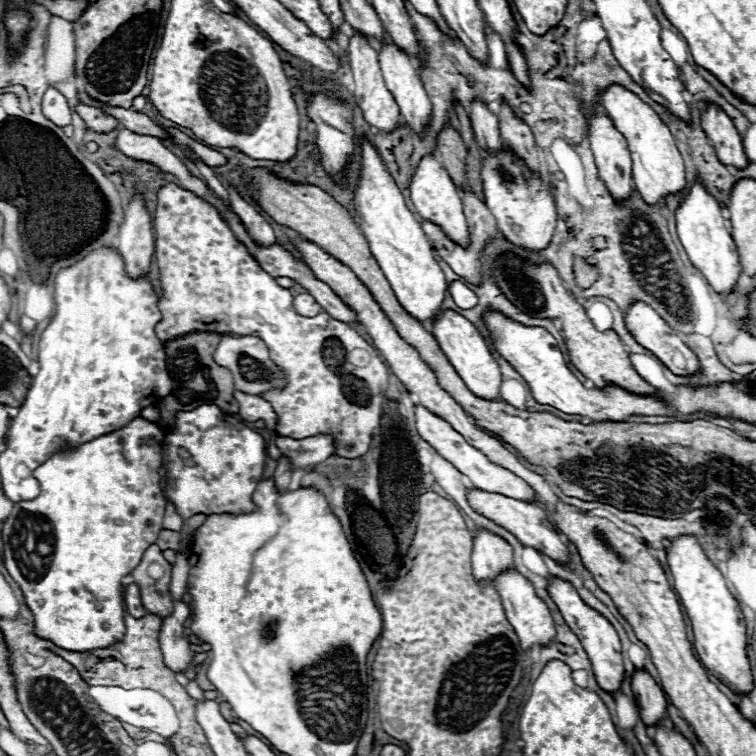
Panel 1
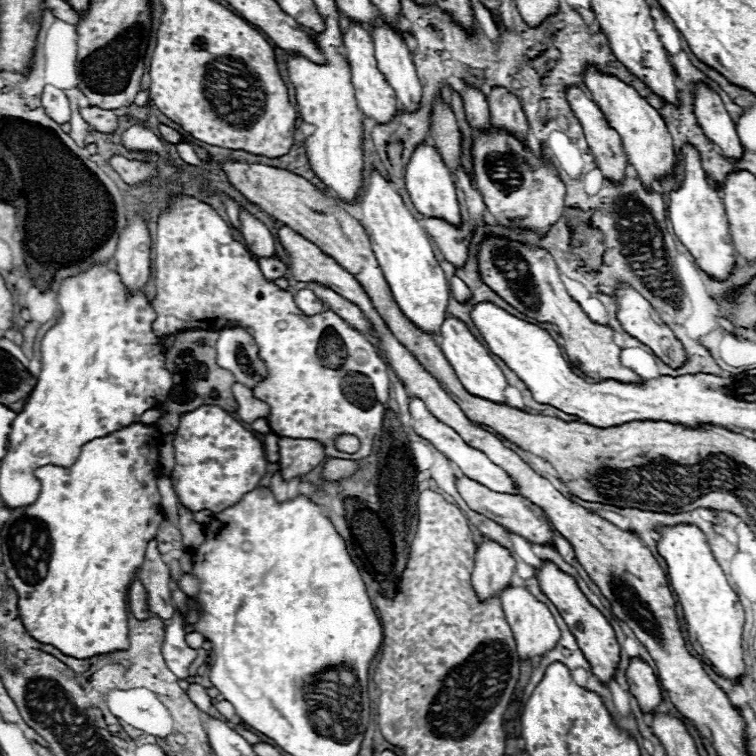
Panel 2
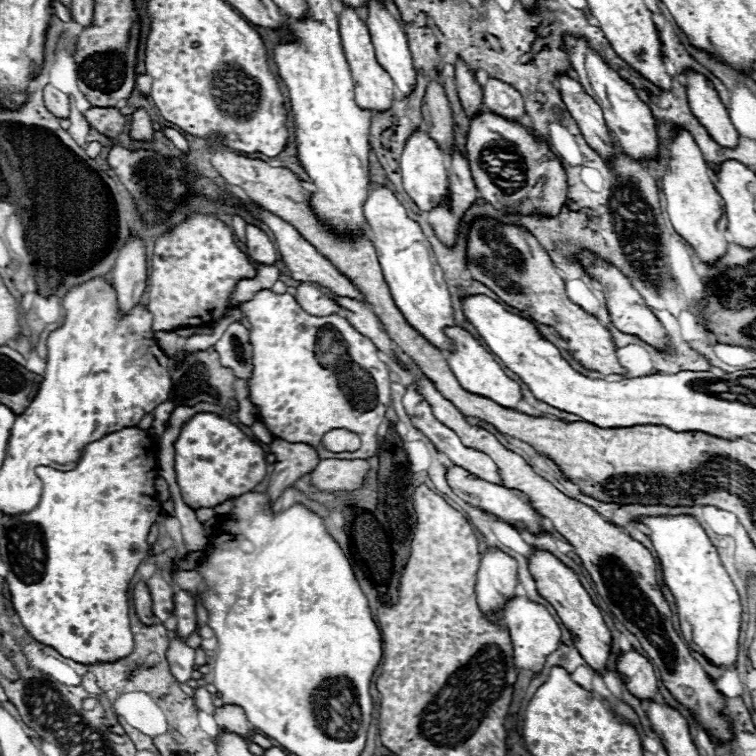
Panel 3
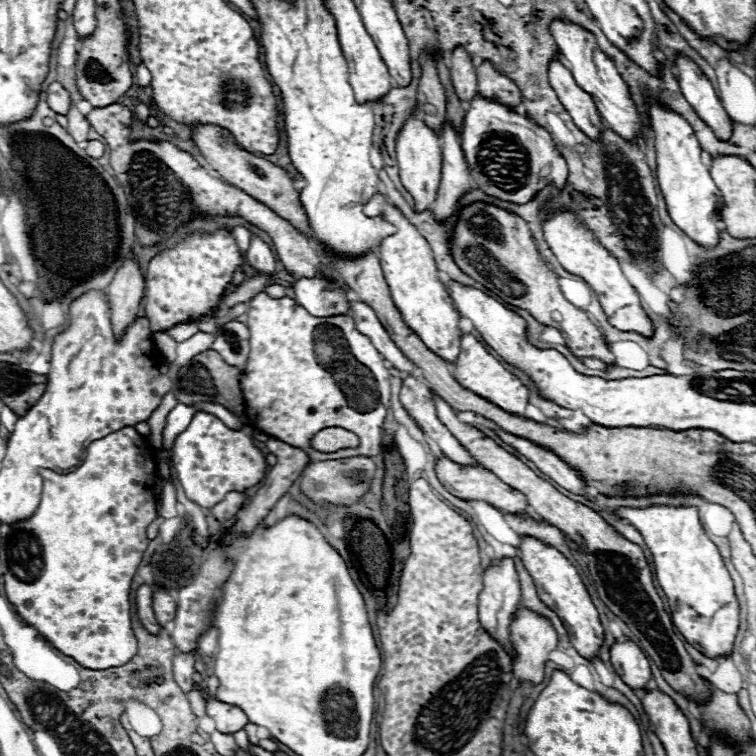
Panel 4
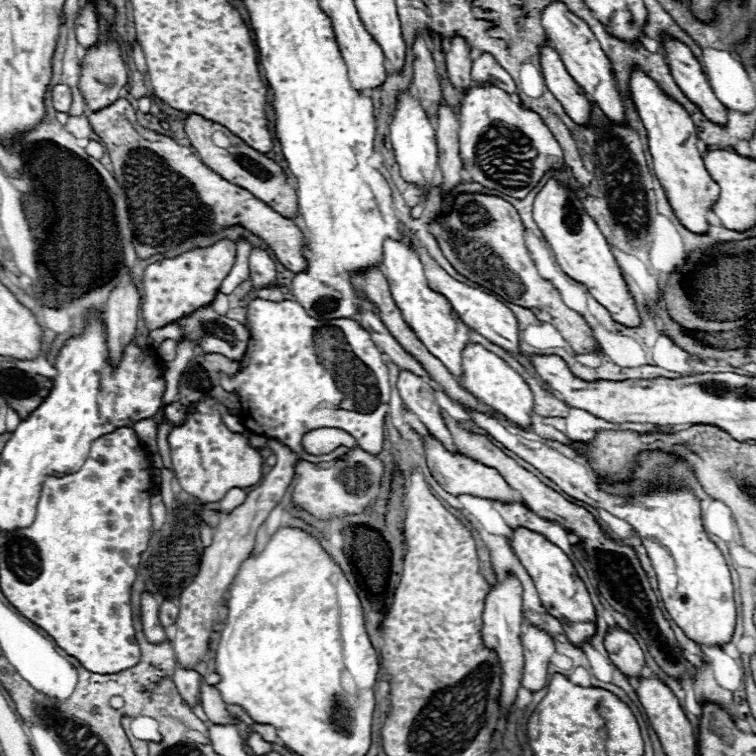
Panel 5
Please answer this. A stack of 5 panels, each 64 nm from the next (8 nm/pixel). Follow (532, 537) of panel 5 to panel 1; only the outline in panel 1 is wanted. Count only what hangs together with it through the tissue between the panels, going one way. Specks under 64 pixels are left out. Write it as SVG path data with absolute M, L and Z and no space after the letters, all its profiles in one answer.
M550 576L550 582L548 582L548 594L550 598L554 600L554 604L558 606L560 614L564 616L566 624L570 626L570 630L576 634L576 638L580 640L584 652L588 654L588 660L592 664L592 670L594 670L594 676L596 676L596 682L600 684L600 688L604 688L606 692L616 692L620 688L620 682L624 678L624 662L622 662L622 648L620 648L620 638L616 634L616 630L612 628L612 624L600 614L596 612L594 608L590 608L576 592L576 588L562 580L562 578L556 578L556 576Z

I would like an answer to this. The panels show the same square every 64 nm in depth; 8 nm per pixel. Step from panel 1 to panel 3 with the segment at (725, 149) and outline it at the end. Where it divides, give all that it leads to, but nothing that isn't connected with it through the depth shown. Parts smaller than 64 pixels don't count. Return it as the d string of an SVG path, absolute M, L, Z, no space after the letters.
M686 70L684 74L686 74L684 78L686 96L690 108L694 110L694 116L702 122L702 126L720 146L728 146L728 148L736 146L738 132L730 122L726 106L722 104L712 82L704 74L698 74L694 70Z

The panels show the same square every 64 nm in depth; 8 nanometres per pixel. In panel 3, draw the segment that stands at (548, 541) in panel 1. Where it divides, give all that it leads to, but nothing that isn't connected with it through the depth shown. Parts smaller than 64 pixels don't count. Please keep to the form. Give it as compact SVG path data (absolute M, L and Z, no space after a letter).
M448 466L446 468L446 482L448 482L448 486L452 488L452 492L458 498L462 498L464 502L468 502L468 504L472 504L476 508L494 512L504 522L520 526L520 528L526 528L530 532L542 530L542 526L540 526L540 514L534 512L534 508L530 506L530 500L528 500L526 494L522 494L518 490L512 490L512 488L506 488L506 486L494 486L494 484L490 484L490 482L486 482L486 480L474 476L474 474L470 474L468 470L464 470L460 466Z

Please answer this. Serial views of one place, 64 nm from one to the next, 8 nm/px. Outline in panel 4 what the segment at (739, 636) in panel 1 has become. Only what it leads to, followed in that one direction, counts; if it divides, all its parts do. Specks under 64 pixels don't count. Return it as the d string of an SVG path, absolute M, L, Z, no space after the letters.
M620 506L616 514L642 534L652 554L658 584L666 594L672 622L686 642L710 658L718 654L728 656L738 632L740 608L722 554L706 536L698 510L694 506Z

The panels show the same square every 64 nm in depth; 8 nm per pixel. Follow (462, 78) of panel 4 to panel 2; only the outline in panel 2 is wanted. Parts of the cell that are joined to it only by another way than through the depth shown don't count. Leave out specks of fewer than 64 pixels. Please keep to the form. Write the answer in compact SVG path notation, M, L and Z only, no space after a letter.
M464 84L464 94L462 94L462 102L464 102L464 110L466 110L466 120L470 122L472 128L482 128L488 126L488 104L486 104L486 96L474 88Z

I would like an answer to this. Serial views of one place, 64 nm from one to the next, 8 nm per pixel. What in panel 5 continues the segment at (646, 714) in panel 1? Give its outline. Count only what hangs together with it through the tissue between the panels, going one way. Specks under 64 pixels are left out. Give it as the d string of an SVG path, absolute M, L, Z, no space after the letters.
M620 626L608 628L604 636L604 646L610 654L610 660L624 676L638 678L642 674L644 652L640 650L636 638L630 632L622 630Z

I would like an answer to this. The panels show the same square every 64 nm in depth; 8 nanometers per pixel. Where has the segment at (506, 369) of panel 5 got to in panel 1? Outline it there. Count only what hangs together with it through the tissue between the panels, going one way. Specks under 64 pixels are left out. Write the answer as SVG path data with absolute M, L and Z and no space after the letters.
M442 310L440 318L430 326L430 332L434 334L442 352L446 354L446 358L450 360L450 364L454 366L454 370L458 372L462 382L466 382L466 388L472 394L486 398L486 400L500 398L500 384L502 384L500 366L494 360L490 346L486 344L486 340L482 338L482 334L478 332L478 328L472 322L468 322L464 316L460 316L454 310Z

